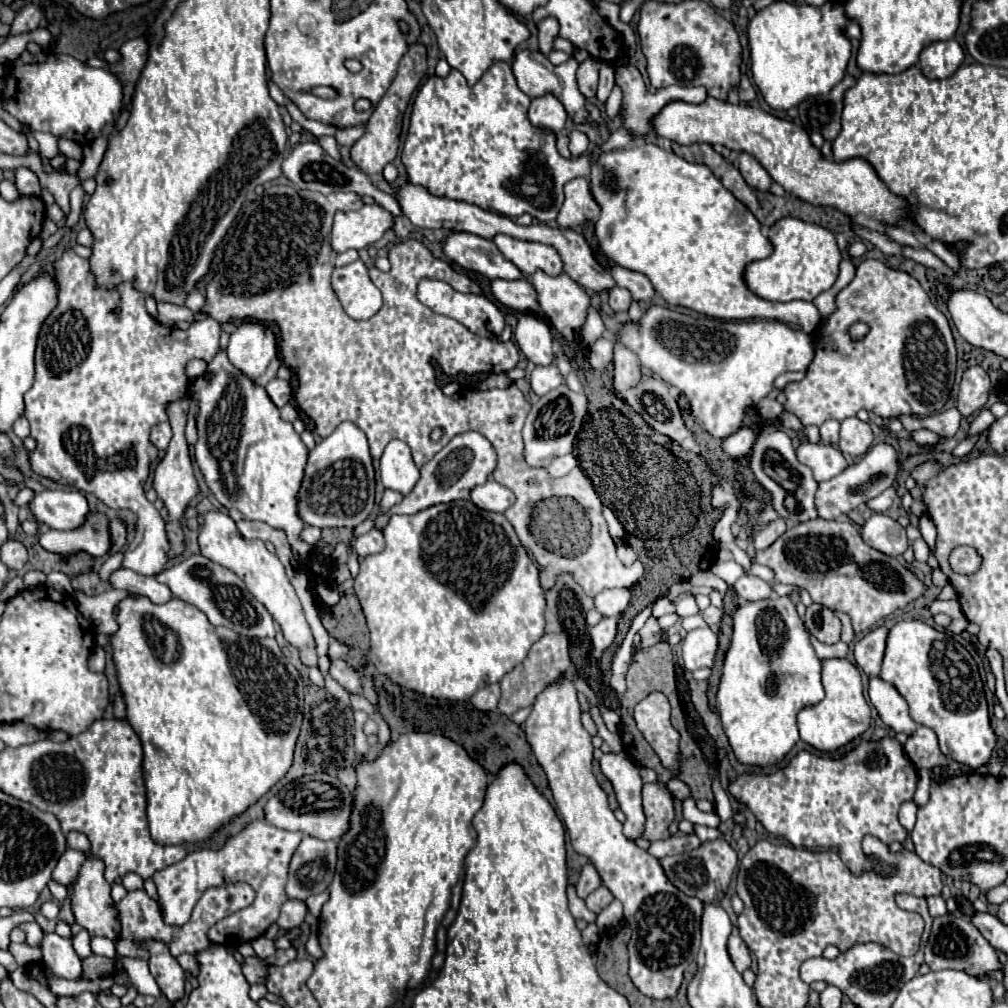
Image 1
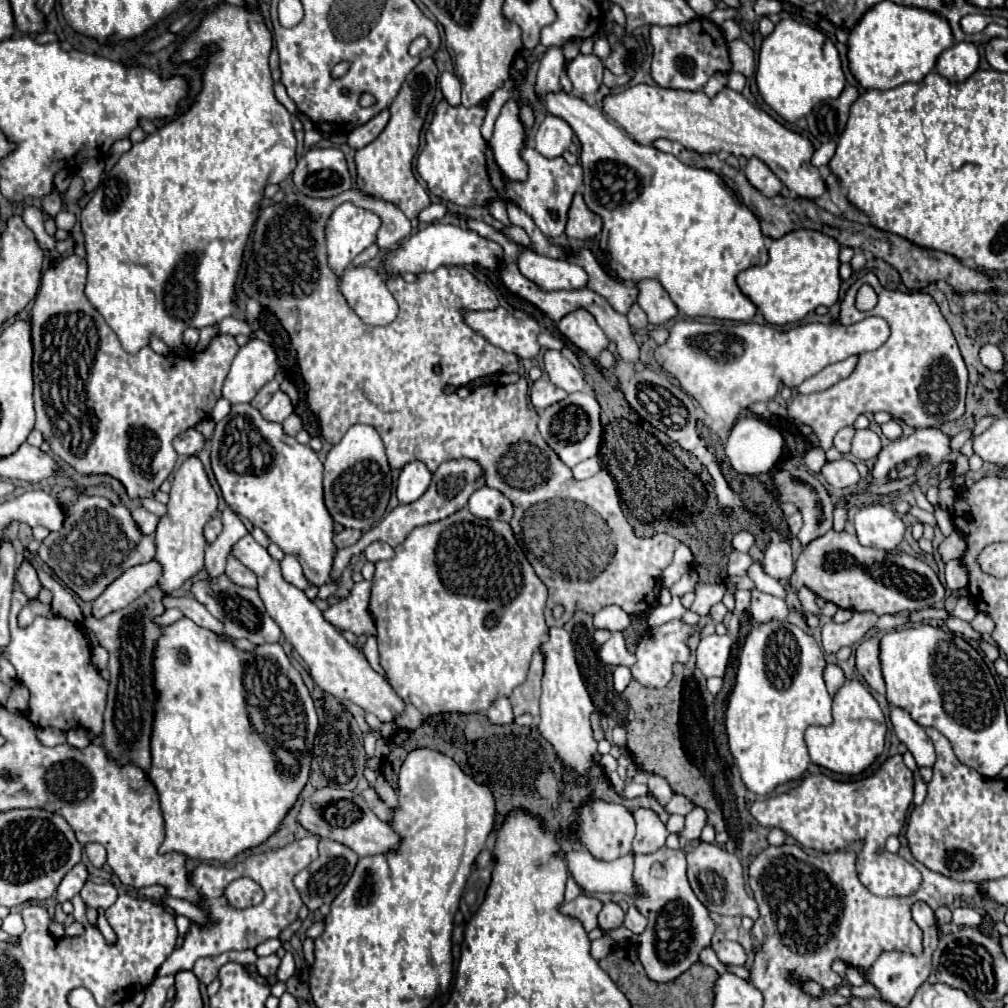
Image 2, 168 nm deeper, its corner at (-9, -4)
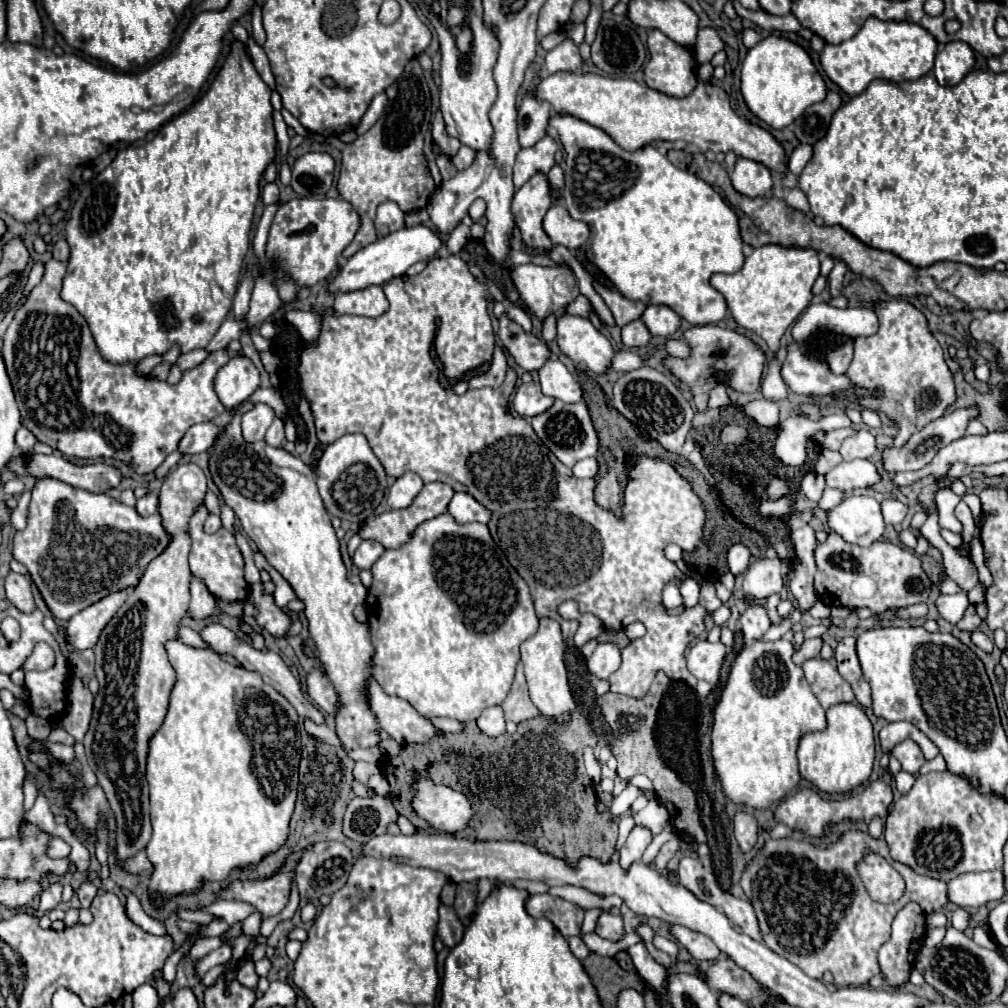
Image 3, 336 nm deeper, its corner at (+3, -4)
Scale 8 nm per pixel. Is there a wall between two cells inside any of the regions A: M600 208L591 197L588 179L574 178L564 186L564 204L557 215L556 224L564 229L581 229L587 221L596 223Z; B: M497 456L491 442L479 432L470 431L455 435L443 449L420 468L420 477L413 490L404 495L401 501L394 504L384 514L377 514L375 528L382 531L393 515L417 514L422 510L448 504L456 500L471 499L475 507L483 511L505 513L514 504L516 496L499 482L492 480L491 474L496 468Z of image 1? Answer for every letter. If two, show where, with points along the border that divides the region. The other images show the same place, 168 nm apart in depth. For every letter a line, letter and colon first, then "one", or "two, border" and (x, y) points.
A: one
B: two, border (490, 477), (470, 491), (470, 498)

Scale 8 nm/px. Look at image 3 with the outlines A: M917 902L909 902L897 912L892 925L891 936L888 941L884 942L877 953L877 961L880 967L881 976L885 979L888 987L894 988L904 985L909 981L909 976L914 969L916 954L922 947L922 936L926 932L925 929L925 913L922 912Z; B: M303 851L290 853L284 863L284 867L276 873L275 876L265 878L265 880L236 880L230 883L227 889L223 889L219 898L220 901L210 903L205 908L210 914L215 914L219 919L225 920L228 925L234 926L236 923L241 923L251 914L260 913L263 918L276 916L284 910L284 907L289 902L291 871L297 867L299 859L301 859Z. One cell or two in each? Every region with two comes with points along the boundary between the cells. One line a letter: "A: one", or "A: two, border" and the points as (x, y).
A: one
B: two, border (221, 899), (248, 901), (257, 912)

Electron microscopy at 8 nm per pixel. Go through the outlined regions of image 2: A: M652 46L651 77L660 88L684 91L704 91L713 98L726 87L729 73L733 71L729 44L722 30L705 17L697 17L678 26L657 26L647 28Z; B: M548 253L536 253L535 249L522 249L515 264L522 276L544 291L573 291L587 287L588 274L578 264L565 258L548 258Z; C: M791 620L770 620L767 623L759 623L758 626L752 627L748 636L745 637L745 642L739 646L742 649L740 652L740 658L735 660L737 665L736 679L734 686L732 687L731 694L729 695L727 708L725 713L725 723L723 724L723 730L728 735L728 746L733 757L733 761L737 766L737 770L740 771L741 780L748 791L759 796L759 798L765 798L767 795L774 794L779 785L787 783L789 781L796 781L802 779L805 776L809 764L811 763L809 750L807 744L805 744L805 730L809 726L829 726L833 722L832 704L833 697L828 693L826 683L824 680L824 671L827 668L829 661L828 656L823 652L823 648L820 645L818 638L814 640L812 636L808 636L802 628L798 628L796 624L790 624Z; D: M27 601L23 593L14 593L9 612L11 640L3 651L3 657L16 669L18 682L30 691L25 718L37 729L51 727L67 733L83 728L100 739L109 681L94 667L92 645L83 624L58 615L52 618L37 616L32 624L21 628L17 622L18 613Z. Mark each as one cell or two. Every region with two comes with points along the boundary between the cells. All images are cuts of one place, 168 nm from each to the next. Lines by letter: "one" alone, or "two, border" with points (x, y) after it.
A: two, border (728, 73), (718, 72), (714, 74), (701, 88), (702, 90)
B: one
C: one
D: one

